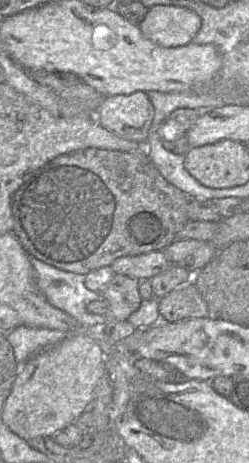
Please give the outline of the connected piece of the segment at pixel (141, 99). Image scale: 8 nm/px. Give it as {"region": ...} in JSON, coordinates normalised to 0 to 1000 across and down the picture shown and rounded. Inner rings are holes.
{"region":[[[546,197],[514,205],[422,210],[373,246],[410,274],[494,300],[574,313],[582,324],[582,307],[618,253],[618,233],[586,199]]]}

